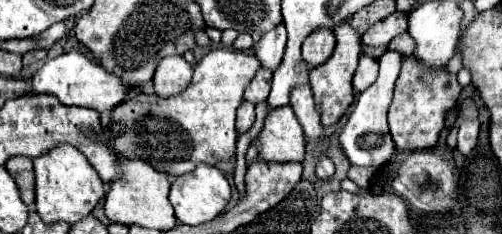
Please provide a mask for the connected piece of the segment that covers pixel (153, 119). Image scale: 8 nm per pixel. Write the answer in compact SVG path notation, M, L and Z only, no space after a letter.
M212 49L194 65L194 77L190 85L172 97L160 97L156 93L148 95L136 91L126 101L118 103L114 109L108 111L108 127L112 129L112 151L126 159L144 159L156 171L166 173L170 177L178 177L182 173L194 171L198 163L218 165L220 161L230 161L236 151L236 109L244 99L244 89L248 87L250 79L260 69L260 61L252 53L230 51L230 49Z

